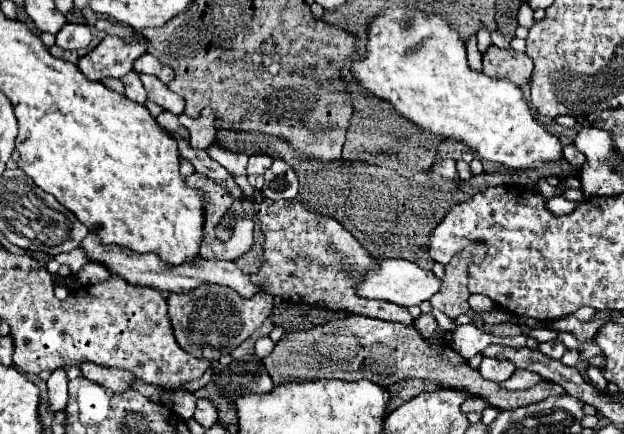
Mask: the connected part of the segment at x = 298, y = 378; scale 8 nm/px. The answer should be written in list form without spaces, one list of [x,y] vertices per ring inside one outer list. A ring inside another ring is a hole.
[[[350,315],[346,319],[332,319],[324,325],[316,325],[304,331],[286,333],[274,347],[274,351],[262,359],[266,371],[270,373],[274,385],[284,383],[302,383],[314,379],[342,379],[342,381],[360,381],[368,379],[376,385],[394,385],[402,379],[420,377],[438,381],[442,387],[466,389],[470,395],[484,397],[492,407],[498,409],[516,409],[542,401],[542,397],[564,393],[558,383],[540,381],[524,391],[504,391],[494,381],[482,379],[480,371],[470,367],[450,345],[426,341],[414,325],[402,325],[394,321],[370,319],[362,315]]]

